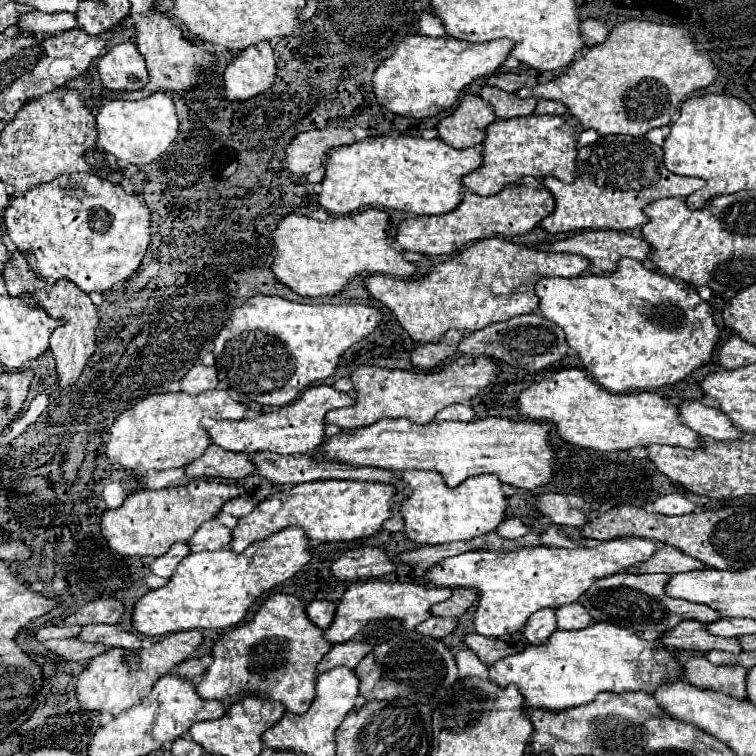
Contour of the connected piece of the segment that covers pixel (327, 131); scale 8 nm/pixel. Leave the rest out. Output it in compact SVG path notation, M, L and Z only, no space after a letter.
M324 128L298 134L286 148L282 168L296 176L306 176L320 164L324 164L326 152L344 142L354 142L354 134L344 128Z

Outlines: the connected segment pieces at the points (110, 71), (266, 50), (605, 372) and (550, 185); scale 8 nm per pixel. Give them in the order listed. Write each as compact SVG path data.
M132 42L114 46L108 54L100 56L98 74L108 90L140 90L148 82L148 70L142 54Z
M270 42L240 50L224 70L226 100L246 100L268 90L274 82L276 62Z
M620 258L612 274L540 278L536 284L536 296L540 298L540 314L564 330L568 346L578 352L584 368L602 388L616 394L656 390L664 384L684 380L692 370L710 360L720 334L712 320L710 306L690 284L656 274L632 258Z
M602 136L594 144L578 148L576 178L570 184L544 176L542 184L554 196L554 212L542 220L550 234L576 230L632 230L646 222L642 208L660 198L686 198L702 188L702 180L676 176L662 162L662 148L646 138Z

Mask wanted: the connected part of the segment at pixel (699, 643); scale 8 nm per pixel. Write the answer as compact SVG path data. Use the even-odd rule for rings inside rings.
M682 620L672 630L660 634L658 644L666 646L668 650L680 648L680 650L702 650L702 652L724 650L724 652L732 652L732 654L742 652L736 638L712 636L706 632L704 624L700 624L696 620Z

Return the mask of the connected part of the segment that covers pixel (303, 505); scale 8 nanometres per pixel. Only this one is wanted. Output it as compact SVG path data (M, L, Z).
M318 480L318 482L304 482L292 488L284 488L264 502L260 502L250 514L242 516L232 530L232 538L228 548L232 552L244 552L256 538L262 540L276 530L286 526L298 526L306 532L310 540L322 542L346 542L370 536L380 530L382 522L392 516L390 512L390 498L394 488L382 482L342 482L342 480Z

